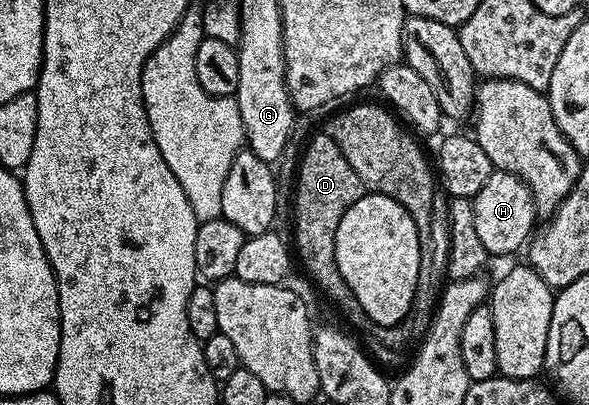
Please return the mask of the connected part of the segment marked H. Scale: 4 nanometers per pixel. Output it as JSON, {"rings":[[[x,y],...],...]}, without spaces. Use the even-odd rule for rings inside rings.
{"rings":[[[496,169],[492,177],[488,177],[484,189],[480,189],[480,193],[474,196],[472,202],[476,217],[476,234],[480,236],[487,256],[510,255],[513,251],[520,250],[522,246],[522,250],[527,246],[535,230],[536,212],[534,198],[530,196],[530,191],[518,176],[511,175],[509,171]]]}

